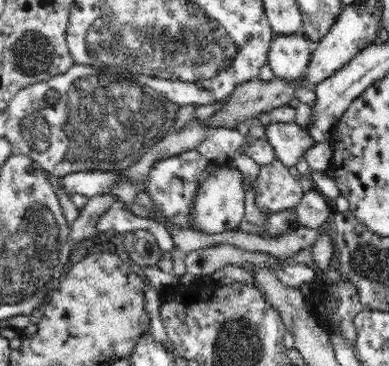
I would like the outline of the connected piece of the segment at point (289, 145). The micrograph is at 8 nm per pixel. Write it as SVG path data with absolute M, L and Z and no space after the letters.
M271 122L265 127L265 136L275 149L277 159L288 168L298 165L308 149L314 146L307 129L294 123Z

